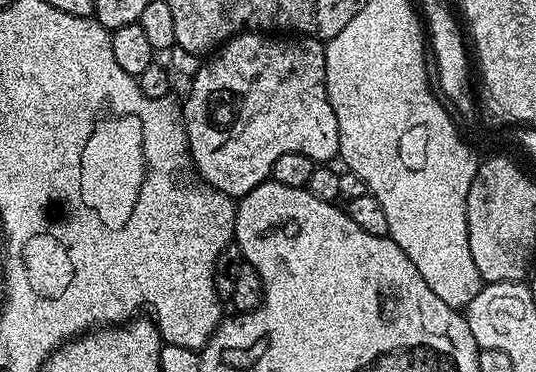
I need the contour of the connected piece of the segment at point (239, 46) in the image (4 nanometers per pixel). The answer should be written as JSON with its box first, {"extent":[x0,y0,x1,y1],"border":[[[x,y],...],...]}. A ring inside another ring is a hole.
{"extent":[182,31,340,197],"border":[[[243,31],[241,35],[233,35],[232,38],[221,44],[198,67],[194,80],[190,83],[190,92],[182,103],[182,116],[186,126],[186,136],[190,153],[188,156],[192,167],[198,170],[197,178],[208,184],[212,189],[231,197],[247,195],[252,189],[267,182],[271,178],[270,170],[276,165],[276,157],[284,157],[284,153],[304,153],[315,165],[326,165],[339,158],[338,146],[340,145],[340,129],[336,121],[336,113],[332,109],[332,101],[328,101],[328,89],[326,88],[326,48],[319,40],[309,37],[275,37],[270,33],[257,31]]]}

